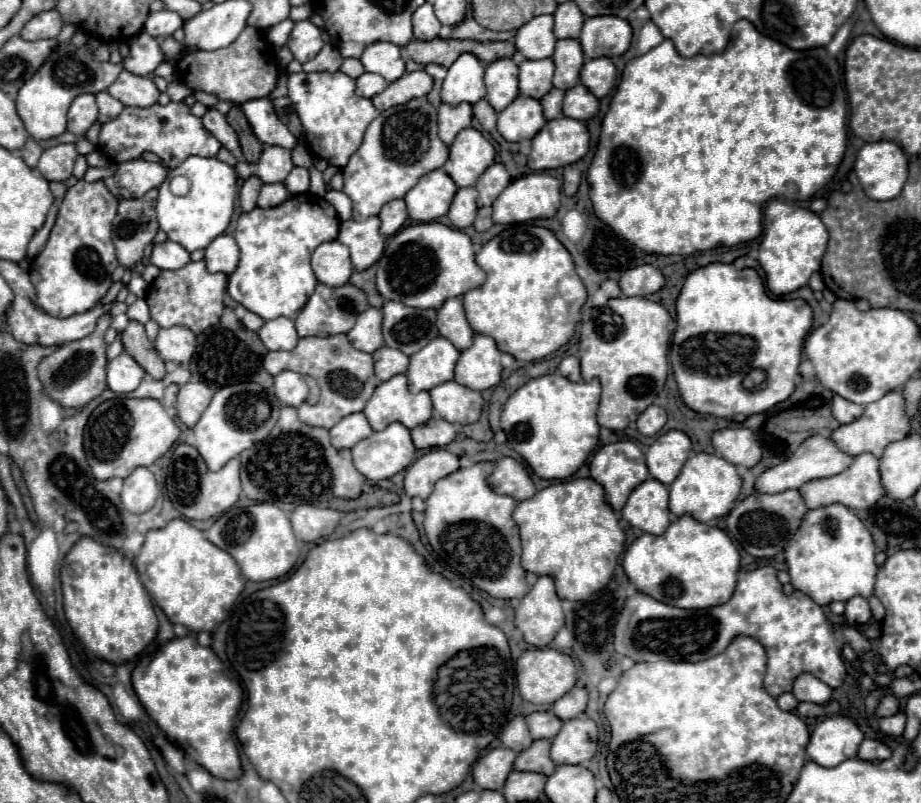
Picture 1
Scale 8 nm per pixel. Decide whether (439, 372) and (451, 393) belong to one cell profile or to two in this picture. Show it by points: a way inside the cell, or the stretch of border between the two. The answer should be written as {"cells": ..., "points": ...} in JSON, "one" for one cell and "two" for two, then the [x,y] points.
{"cells":"two","points":[[429,391],[431,390],[431,388],[434,388],[435,386],[442,384],[443,382],[450,382],[451,380],[454,380]]}

